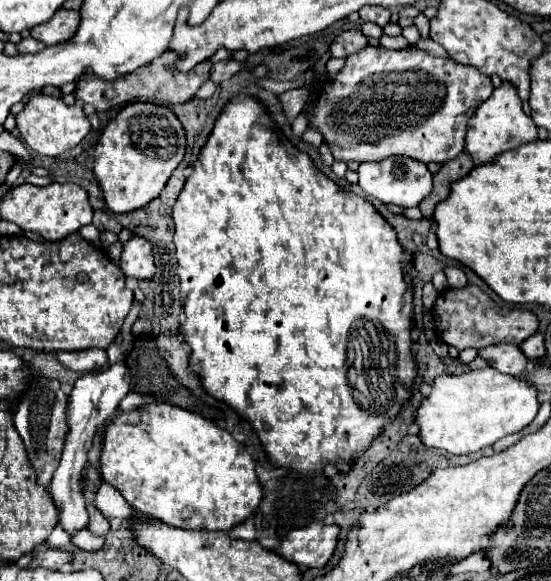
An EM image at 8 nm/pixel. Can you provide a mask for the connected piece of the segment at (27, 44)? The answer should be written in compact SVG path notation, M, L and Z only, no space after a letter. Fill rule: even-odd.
M32 36L22 38L20 44L18 44L18 52L24 52L24 54L36 54L36 52L40 52L44 48L46 48L46 44L36 40L36 38L32 38Z

